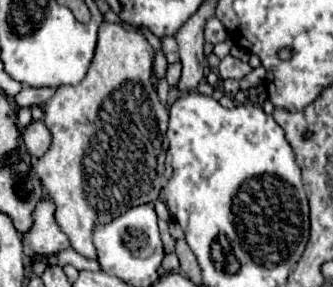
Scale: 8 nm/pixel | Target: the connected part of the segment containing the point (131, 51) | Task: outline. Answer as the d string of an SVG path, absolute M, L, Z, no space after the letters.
M102 22L98 32L98 44L94 60L84 80L72 88L60 86L44 110L44 122L52 132L50 150L36 162L34 170L56 204L56 222L60 230L70 238L72 248L84 258L96 258L92 234L96 226L112 222L116 216L132 206L150 204L162 190L164 174L164 132L168 124L168 108L160 102L160 96L152 84L154 50L148 40L136 32L126 30L118 22Z

